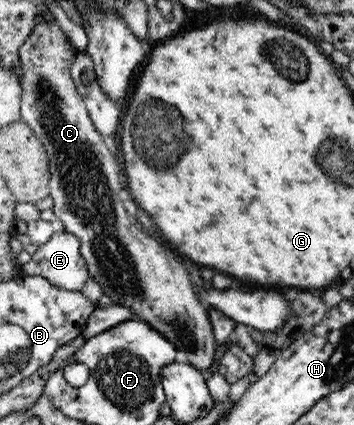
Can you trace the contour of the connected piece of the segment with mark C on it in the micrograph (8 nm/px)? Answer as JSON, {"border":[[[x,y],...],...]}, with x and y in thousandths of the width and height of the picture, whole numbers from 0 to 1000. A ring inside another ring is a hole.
{"border":[[[119,38],[105,42],[110,45],[105,61],[54,113],[54,144],[65,158],[56,259],[62,285],[88,301],[88,308],[96,308],[136,365],[144,409],[141,461],[153,473],[147,494],[175,520],[178,541],[201,544],[206,553],[223,558],[232,602],[246,621],[246,642],[285,671],[285,680],[308,696],[316,713],[364,722],[376,732],[376,748],[410,755],[455,788],[472,793],[472,800],[494,812],[494,835],[506,852],[540,856],[588,880],[607,859],[621,824],[602,786],[590,741],[573,725],[573,715],[562,711],[545,682],[545,664],[534,659],[534,645],[517,631],[517,621],[483,593],[472,593],[444,565],[387,541],[393,532],[370,527],[370,513],[336,468],[336,447],[345,435],[336,424],[339,395],[331,391],[325,355],[268,304],[232,221],[218,216],[203,186],[198,160],[212,120],[201,96],[153,42],[150,47],[130,47],[130,38],[116,42]]]}

